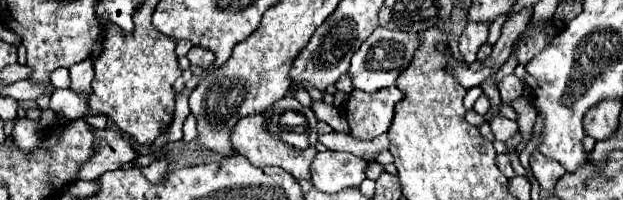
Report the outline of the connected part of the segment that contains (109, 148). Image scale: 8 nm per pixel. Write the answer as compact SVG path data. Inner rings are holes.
M114 129L96 131L96 137L100 143L98 151L96 151L96 155L92 155L92 159L84 167L80 167L80 171L78 171L80 179L94 181L102 173L116 171L122 165L126 165L138 157L130 139L126 139L122 133L118 133Z

